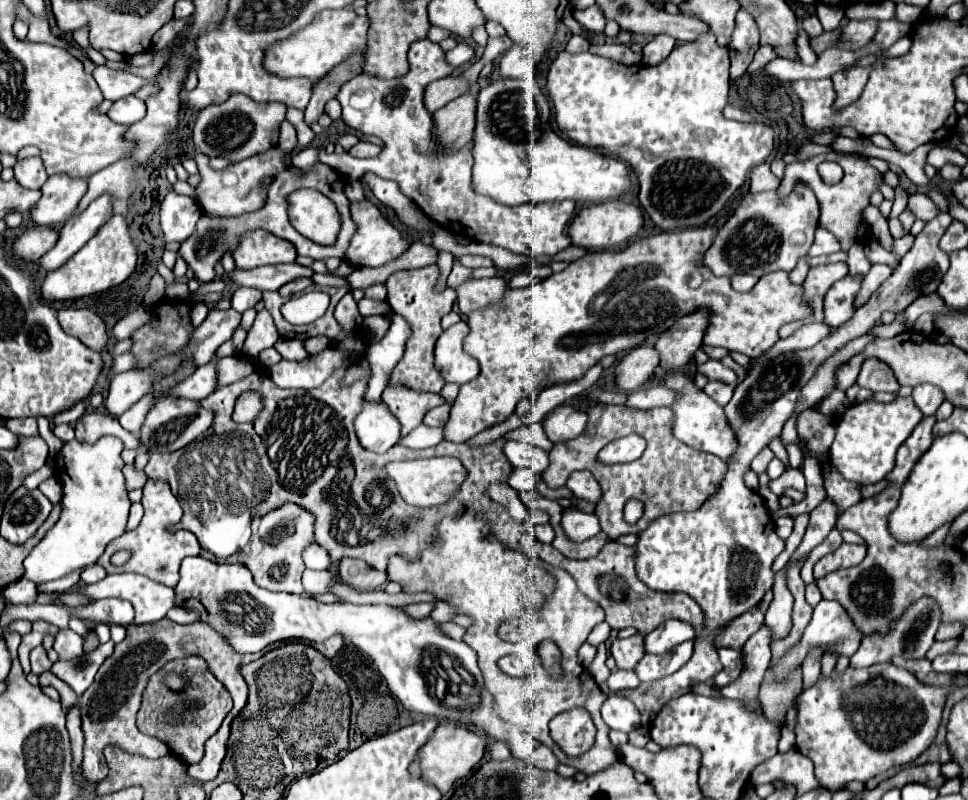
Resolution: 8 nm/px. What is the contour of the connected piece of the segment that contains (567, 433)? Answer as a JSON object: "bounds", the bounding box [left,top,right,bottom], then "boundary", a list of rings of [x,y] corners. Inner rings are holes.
{"bounds":[543,407,587,443],"boundary":[[[573,407],[555,409],[553,415],[549,415],[549,419],[543,423],[543,429],[545,429],[547,437],[553,443],[571,441],[571,439],[583,435],[585,427],[587,427],[587,413],[577,411]]]}

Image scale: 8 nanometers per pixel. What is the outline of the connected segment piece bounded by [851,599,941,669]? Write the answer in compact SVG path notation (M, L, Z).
M919 599L915 605L911 605L905 615L893 625L891 633L887 637L877 637L877 635L869 635L861 641L859 651L851 657L851 667L853 669L863 669L863 667L871 667L871 665L879 665L879 663L889 663L893 657L907 657L907 659L923 659L925 653L931 649L931 645L935 643L935 633L937 627L941 625L941 613L935 605L935 601L929 599Z

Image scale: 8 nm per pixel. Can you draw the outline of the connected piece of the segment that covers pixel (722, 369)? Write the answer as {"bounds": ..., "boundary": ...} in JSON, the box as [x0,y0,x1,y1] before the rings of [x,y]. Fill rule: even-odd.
{"bounds":[697,359,737,383],"boundary":[[[709,359],[703,365],[697,367],[697,371],[707,375],[709,380],[721,381],[721,383],[735,383],[737,375],[733,369],[725,367],[721,361],[717,359]]]}

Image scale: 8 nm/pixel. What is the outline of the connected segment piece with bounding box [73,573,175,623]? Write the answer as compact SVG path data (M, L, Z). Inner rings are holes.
M121 573L107 575L95 585L73 587L75 593L89 595L91 599L99 597L123 597L133 603L135 623L153 623L167 615L175 607L175 591L159 585L143 575Z

